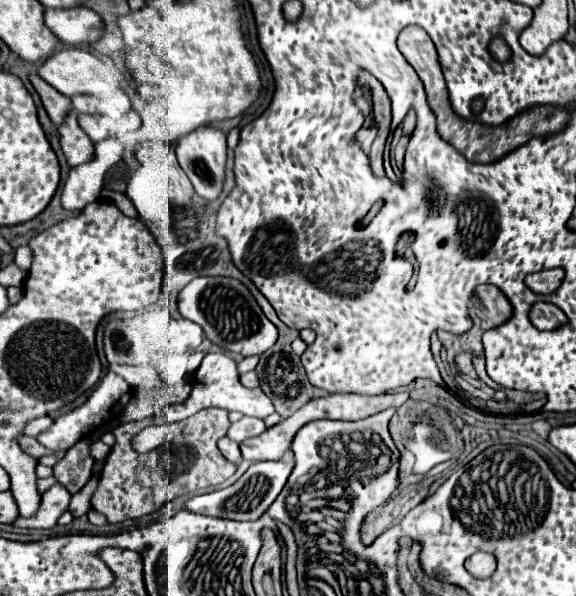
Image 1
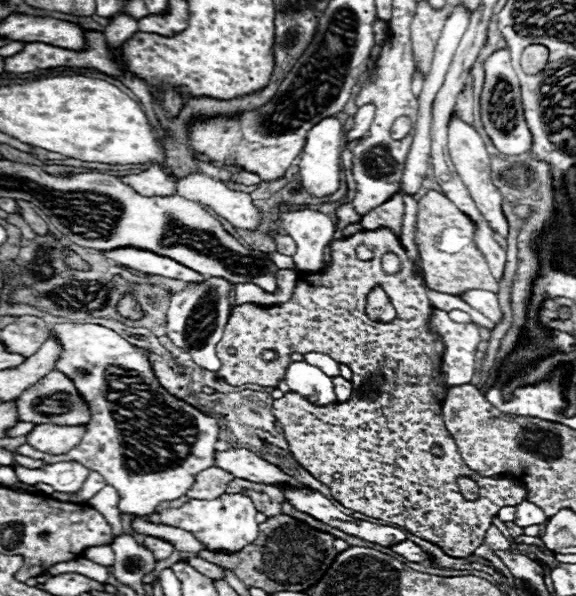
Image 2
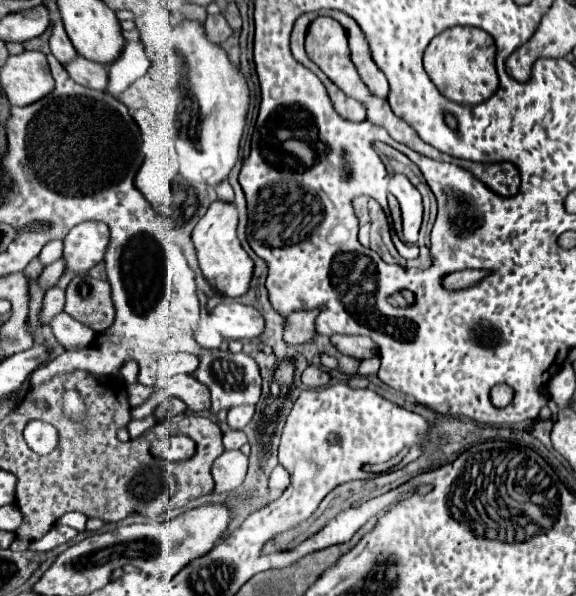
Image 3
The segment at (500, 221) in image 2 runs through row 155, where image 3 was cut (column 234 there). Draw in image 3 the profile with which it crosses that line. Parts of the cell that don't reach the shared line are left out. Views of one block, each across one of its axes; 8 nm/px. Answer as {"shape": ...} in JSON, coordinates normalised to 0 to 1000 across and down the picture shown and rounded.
{"shape":[[[392,755],[385,765],[375,768],[368,782],[368,799],[375,809],[372,826],[410,822],[424,809],[427,789],[431,789],[431,765],[420,755]]]}

